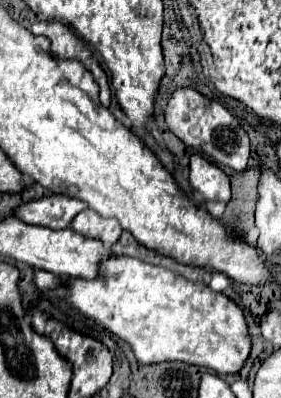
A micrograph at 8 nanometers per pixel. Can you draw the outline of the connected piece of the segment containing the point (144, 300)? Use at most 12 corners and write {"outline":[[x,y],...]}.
{"outline":[[129,255],[67,277],[75,311],[141,365],[225,375],[249,357],[243,311]]}

